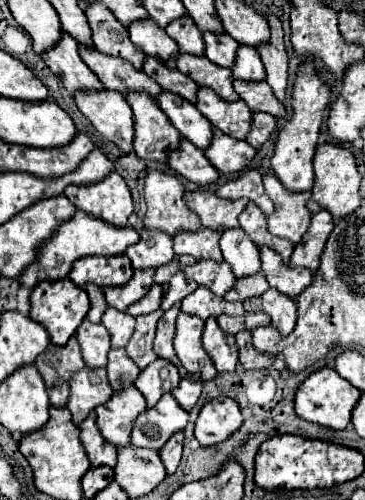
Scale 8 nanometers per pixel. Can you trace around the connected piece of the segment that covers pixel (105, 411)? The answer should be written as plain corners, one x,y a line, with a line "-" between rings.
131,385
121,389
119,393
111,395
111,401
99,405
95,409
97,413
97,425
103,433
103,437
113,443
115,447
129,445
129,435
133,427
133,419
145,411
143,395

